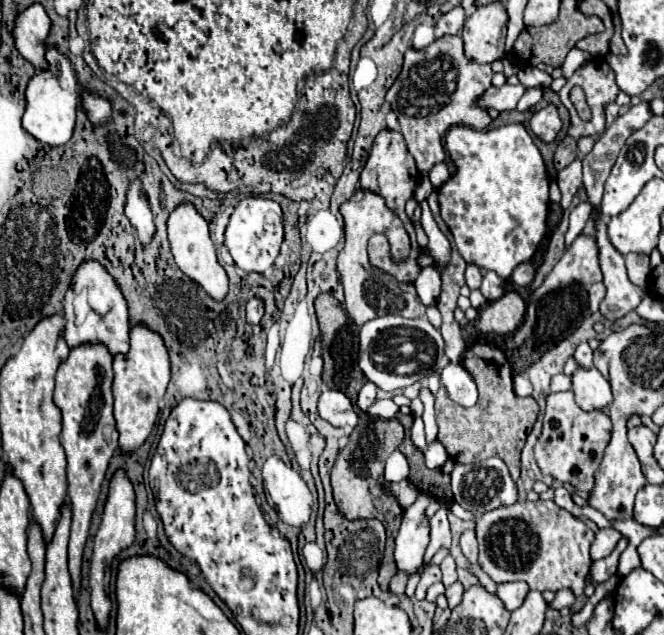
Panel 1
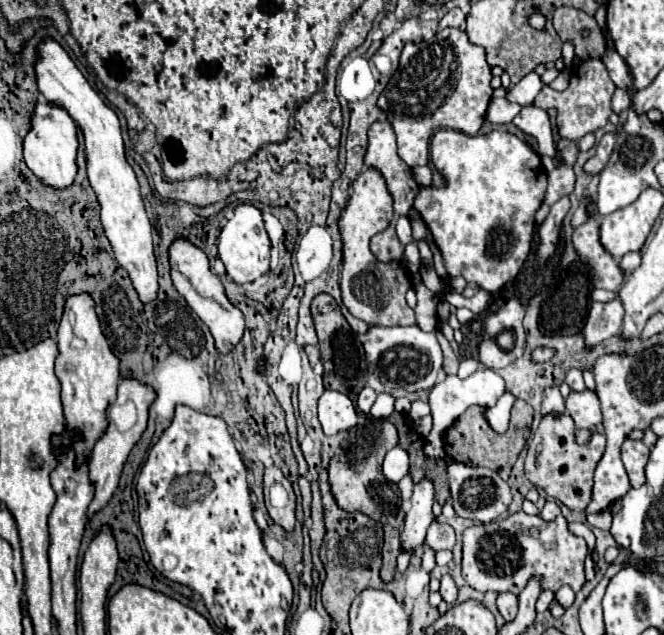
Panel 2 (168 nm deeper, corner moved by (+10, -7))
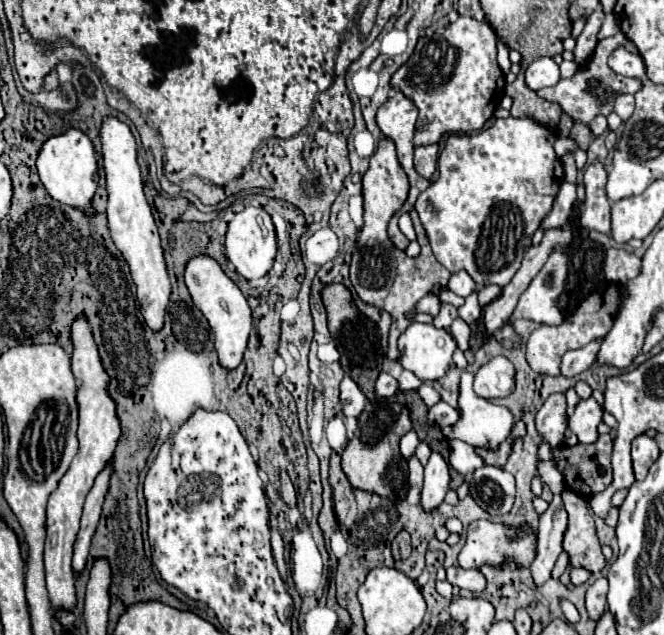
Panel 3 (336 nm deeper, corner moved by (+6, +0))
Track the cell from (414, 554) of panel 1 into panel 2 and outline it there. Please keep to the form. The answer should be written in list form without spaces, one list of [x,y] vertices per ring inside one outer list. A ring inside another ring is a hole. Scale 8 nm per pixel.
[[[422,478],[420,482],[414,484],[412,492],[412,508],[406,516],[404,530],[402,530],[402,550],[416,552],[424,544],[426,530],[434,522],[432,514],[432,504],[434,504],[434,484],[430,478]]]

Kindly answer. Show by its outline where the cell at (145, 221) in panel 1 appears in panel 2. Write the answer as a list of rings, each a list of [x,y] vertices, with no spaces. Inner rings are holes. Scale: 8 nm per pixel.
[[[52,38],[42,42],[38,48],[42,60],[36,64],[38,88],[40,92],[60,108],[64,108],[70,118],[82,128],[86,142],[86,158],[88,158],[88,180],[96,192],[100,202],[100,220],[104,226],[104,234],[110,240],[116,262],[128,272],[140,300],[144,304],[156,300],[158,294],[158,272],[152,244],[152,224],[146,216],[144,202],[140,196],[140,186],[132,166],[126,160],[124,140],[120,132],[120,120],[116,112],[104,104],[104,100],[94,92],[88,80],[82,76],[74,60],[66,54],[66,50],[56,44]]]

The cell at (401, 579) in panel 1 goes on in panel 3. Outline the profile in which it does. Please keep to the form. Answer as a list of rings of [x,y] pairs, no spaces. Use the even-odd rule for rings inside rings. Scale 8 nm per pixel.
[[[412,457],[408,461],[408,485],[422,489],[423,486],[424,467],[420,465],[420,461],[416,457]]]

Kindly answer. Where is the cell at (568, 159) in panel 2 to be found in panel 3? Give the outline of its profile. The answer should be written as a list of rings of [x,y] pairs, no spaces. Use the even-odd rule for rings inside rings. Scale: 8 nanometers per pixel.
[[[574,123],[572,131],[570,131],[570,139],[576,141],[576,145],[586,151],[588,145],[590,145],[590,141],[592,141],[592,133],[590,133],[588,125],[584,125],[584,123]]]

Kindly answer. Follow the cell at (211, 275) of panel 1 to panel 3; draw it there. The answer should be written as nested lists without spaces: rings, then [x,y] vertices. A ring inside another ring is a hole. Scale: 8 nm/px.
[[[196,255],[196,257],[188,259],[186,271],[184,271],[184,281],[192,295],[194,305],[204,313],[204,317],[208,319],[208,323],[214,331],[214,347],[218,351],[220,365],[226,369],[238,367],[242,361],[244,349],[246,349],[248,335],[252,331],[252,317],[250,317],[250,307],[248,307],[246,297],[236,287],[236,283],[220,269],[218,261],[212,259],[210,255]]]

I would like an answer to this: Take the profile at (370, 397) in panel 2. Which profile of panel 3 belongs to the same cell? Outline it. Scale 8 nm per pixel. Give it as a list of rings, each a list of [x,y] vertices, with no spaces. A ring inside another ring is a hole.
[[[380,373],[374,385],[374,391],[378,397],[392,397],[396,393],[396,379],[388,373]]]

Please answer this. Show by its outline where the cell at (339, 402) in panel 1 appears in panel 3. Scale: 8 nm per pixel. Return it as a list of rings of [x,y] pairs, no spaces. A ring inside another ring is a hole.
[[[344,375],[342,383],[340,383],[340,405],[342,405],[342,413],[346,417],[358,417],[364,409],[364,393],[360,391],[360,387],[348,377]]]

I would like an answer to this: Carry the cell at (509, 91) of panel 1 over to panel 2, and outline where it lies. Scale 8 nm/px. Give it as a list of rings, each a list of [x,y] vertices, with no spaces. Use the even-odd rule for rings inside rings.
[[[530,72],[530,74],[526,74],[512,90],[508,90],[508,94],[506,94],[506,98],[510,100],[510,102],[518,102],[520,106],[530,106],[532,104],[532,100],[536,98],[536,94],[542,90],[542,80],[540,80],[540,76],[536,74],[536,72]]]

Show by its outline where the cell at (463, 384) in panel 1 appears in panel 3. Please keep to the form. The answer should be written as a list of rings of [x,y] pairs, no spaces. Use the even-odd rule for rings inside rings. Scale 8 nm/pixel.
[[[506,357],[490,359],[476,371],[474,389],[484,399],[508,397],[514,389],[514,365]]]

